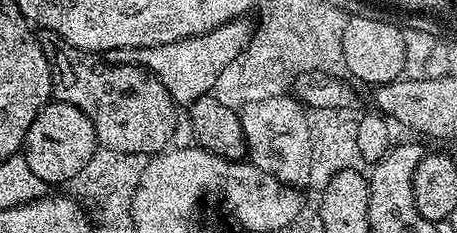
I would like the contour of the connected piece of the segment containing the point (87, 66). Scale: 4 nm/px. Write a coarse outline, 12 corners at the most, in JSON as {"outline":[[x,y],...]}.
{"outline":[[37,36],[99,147],[160,154],[180,106],[151,70]]}

